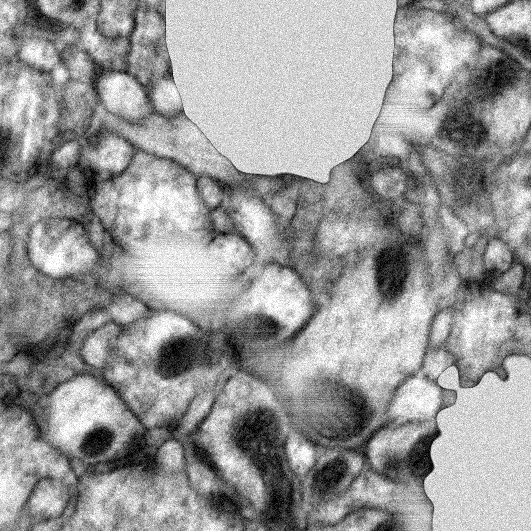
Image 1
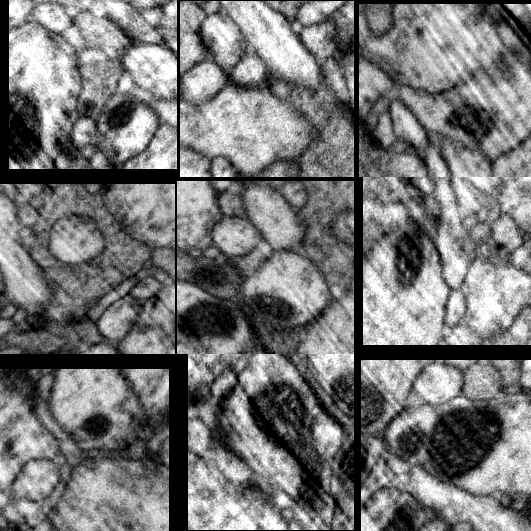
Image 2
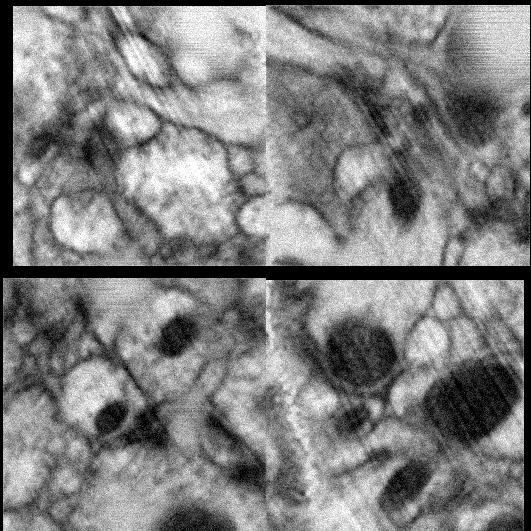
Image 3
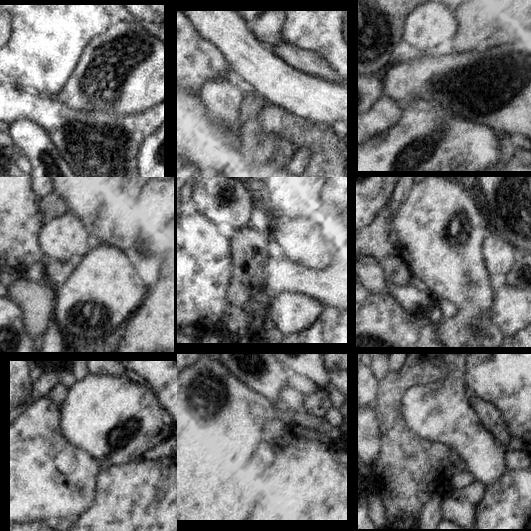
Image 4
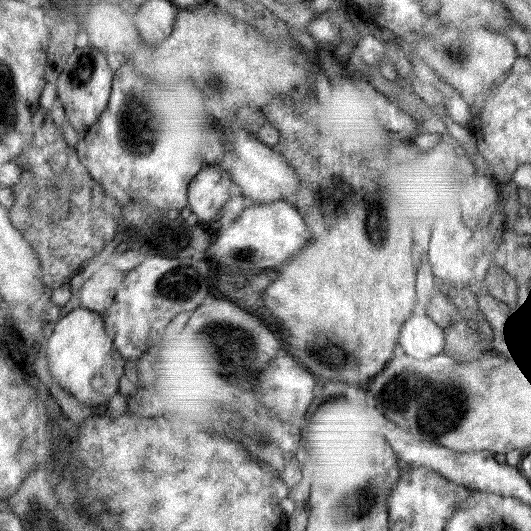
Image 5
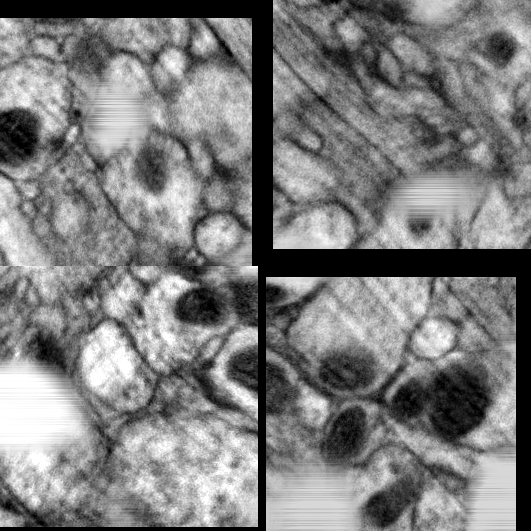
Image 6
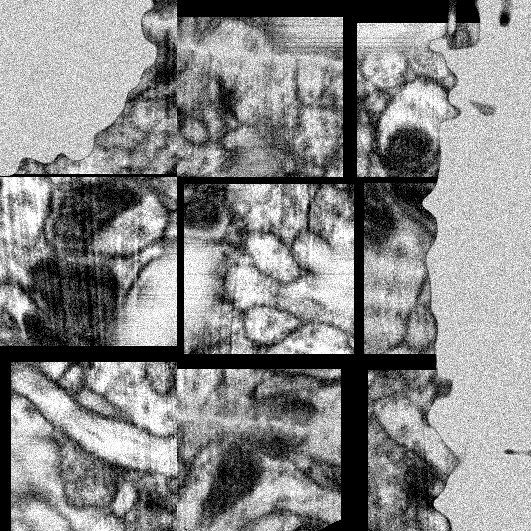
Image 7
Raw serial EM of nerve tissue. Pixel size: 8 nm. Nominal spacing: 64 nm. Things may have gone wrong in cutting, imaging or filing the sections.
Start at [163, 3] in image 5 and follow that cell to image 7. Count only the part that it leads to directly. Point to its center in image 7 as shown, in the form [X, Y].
[312, 254]

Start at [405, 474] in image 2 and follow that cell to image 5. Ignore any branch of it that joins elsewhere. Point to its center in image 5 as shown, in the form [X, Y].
[476, 471]

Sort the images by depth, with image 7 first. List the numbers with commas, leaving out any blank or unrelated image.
7, 4, 3, 1, 2, 6, 5

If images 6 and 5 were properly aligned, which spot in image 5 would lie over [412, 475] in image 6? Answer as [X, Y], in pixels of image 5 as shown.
[391, 469]

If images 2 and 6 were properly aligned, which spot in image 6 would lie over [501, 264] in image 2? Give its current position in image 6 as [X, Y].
[517, 193]

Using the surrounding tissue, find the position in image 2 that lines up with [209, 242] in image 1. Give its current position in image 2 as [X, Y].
[213, 223]

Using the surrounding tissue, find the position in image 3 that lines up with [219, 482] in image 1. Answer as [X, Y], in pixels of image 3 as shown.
[237, 450]

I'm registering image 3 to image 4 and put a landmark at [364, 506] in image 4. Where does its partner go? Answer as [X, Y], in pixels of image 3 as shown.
[10, 325]

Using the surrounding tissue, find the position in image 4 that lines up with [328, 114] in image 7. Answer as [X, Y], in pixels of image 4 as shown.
[518, 287]

